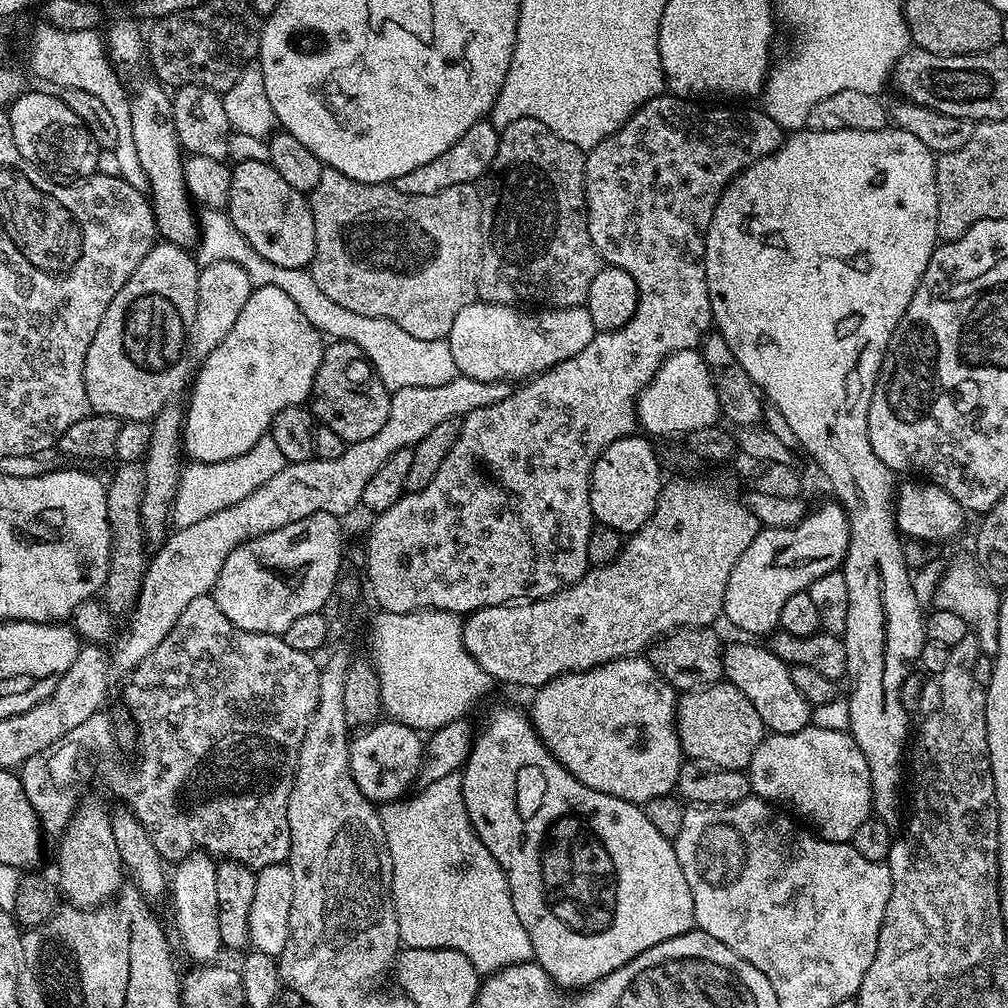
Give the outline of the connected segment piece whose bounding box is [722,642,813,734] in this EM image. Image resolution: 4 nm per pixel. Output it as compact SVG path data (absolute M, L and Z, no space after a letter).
M748 642L752 644L728 644L722 648L724 658L723 679L732 684L746 698L750 698L750 706L758 710L758 718L762 718L765 729L769 733L794 734L798 730L809 727L812 724L812 705L802 698L801 692L794 686L792 669L778 654L774 654L771 647L760 642Z

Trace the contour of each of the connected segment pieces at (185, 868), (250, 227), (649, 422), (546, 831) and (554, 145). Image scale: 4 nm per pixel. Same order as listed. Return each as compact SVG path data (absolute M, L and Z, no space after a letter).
M203 850L191 852L175 865L170 872L170 896L176 910L176 926L184 948L194 962L212 962L222 952L218 934L218 893L214 878L217 861Z
M242 162L232 168L230 178L230 198L226 209L229 218L234 222L238 234L254 246L266 262L274 262L274 266L286 266L287 268L308 268L314 258L314 214L308 205L308 196L305 193L294 190L290 182L282 179L282 174L274 170L268 162Z
M697 349L673 352L664 359L656 377L640 391L636 400L636 419L639 427L652 438L672 436L675 432L697 432L721 419L712 375Z
M496 708L489 714L484 729L481 732L479 729L475 733L472 749L458 783L462 786L466 814L470 814L470 822L476 836L482 838L486 850L494 854L502 870L508 873L510 894L514 898L514 911L517 912L522 926L526 926L526 934L530 934L530 946L535 963L540 964L542 970L546 970L548 977L561 989L583 990L606 974L617 972L635 956L650 950L650 946L658 946L658 942L666 942L678 934L693 931L696 922L694 898L690 894L690 886L686 886L686 874L682 874L682 866L678 866L673 841L658 834L658 830L654 830L650 818L646 818L641 805L607 796L598 790L590 790L590 786L579 784L578 778L574 778L574 774L567 772L553 758L548 747L540 740L540 735L533 730L531 719L525 713L523 716L516 708Z
M518 118L518 122L510 122L510 126L499 129L500 141L498 154L494 158L492 167L482 180L482 203L480 205L480 229L484 235L484 251L480 254L480 273L476 287L479 299L485 304L510 304L513 306L551 306L554 308L579 308L587 301L590 294L590 282L594 282L600 273L602 261L596 253L594 242L590 238L588 229L588 203L584 197L584 158L585 149L574 146L574 142L566 142L558 138L542 122L534 118Z

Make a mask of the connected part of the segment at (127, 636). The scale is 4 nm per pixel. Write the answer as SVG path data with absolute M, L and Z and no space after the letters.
M459 374L450 382L442 382L442 386L406 386L395 389L390 396L390 414L386 414L386 422L382 422L378 434L362 438L362 442L357 444L347 445L338 458L313 458L297 464L285 463L284 468L278 470L270 482L266 482L266 486L260 486L254 490L254 494L242 498L242 502L234 502L234 506L218 510L218 514L210 514L210 518L202 518L202 522L194 522L194 526L175 529L153 551L156 553L151 553L136 605L126 620L128 629L115 637L113 662L124 674L128 674L150 654L154 654L162 638L174 630L174 622L178 622L182 610L186 610L194 598L207 596L215 588L222 562L226 562L230 550L254 536L264 536L270 530L282 530L282 526L290 526L290 522L310 518L310 514L325 512L344 518L347 512L361 507L360 499L362 490L366 490L366 482L374 478L378 466L382 466L390 454L411 448L426 438L434 426L442 426L442 422L447 420L459 421L482 406L502 402L502 398L509 394L509 381L478 382Z

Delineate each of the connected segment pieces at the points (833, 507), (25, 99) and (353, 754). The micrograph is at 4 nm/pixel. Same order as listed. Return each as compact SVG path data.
M839 503L824 504L809 511L792 528L764 528L746 546L746 554L734 562L730 582L726 582L723 619L749 632L749 637L764 638L777 631L782 606L790 594L807 590L814 578L837 571L848 549L848 517Z
M25 90L7 109L7 114L14 134L14 146L18 146L22 158L35 164L40 171L53 178L83 178L97 171L101 149L97 148L82 118L78 118L78 114L74 114L59 95Z
M377 722L372 727L363 729L351 737L348 746L350 770L354 782L366 799L373 802L401 799L409 791L407 788L413 787L424 757L425 741L417 729L405 724L387 723Z

